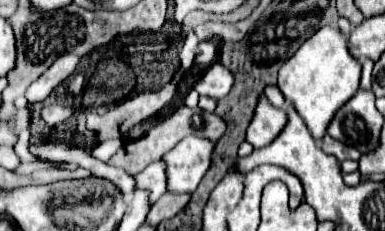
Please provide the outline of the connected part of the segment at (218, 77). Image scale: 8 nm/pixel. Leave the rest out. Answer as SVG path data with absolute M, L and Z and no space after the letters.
M215 62L195 84L195 90L203 96L213 96L219 100L231 92L231 86L233 86L231 72L221 62Z

